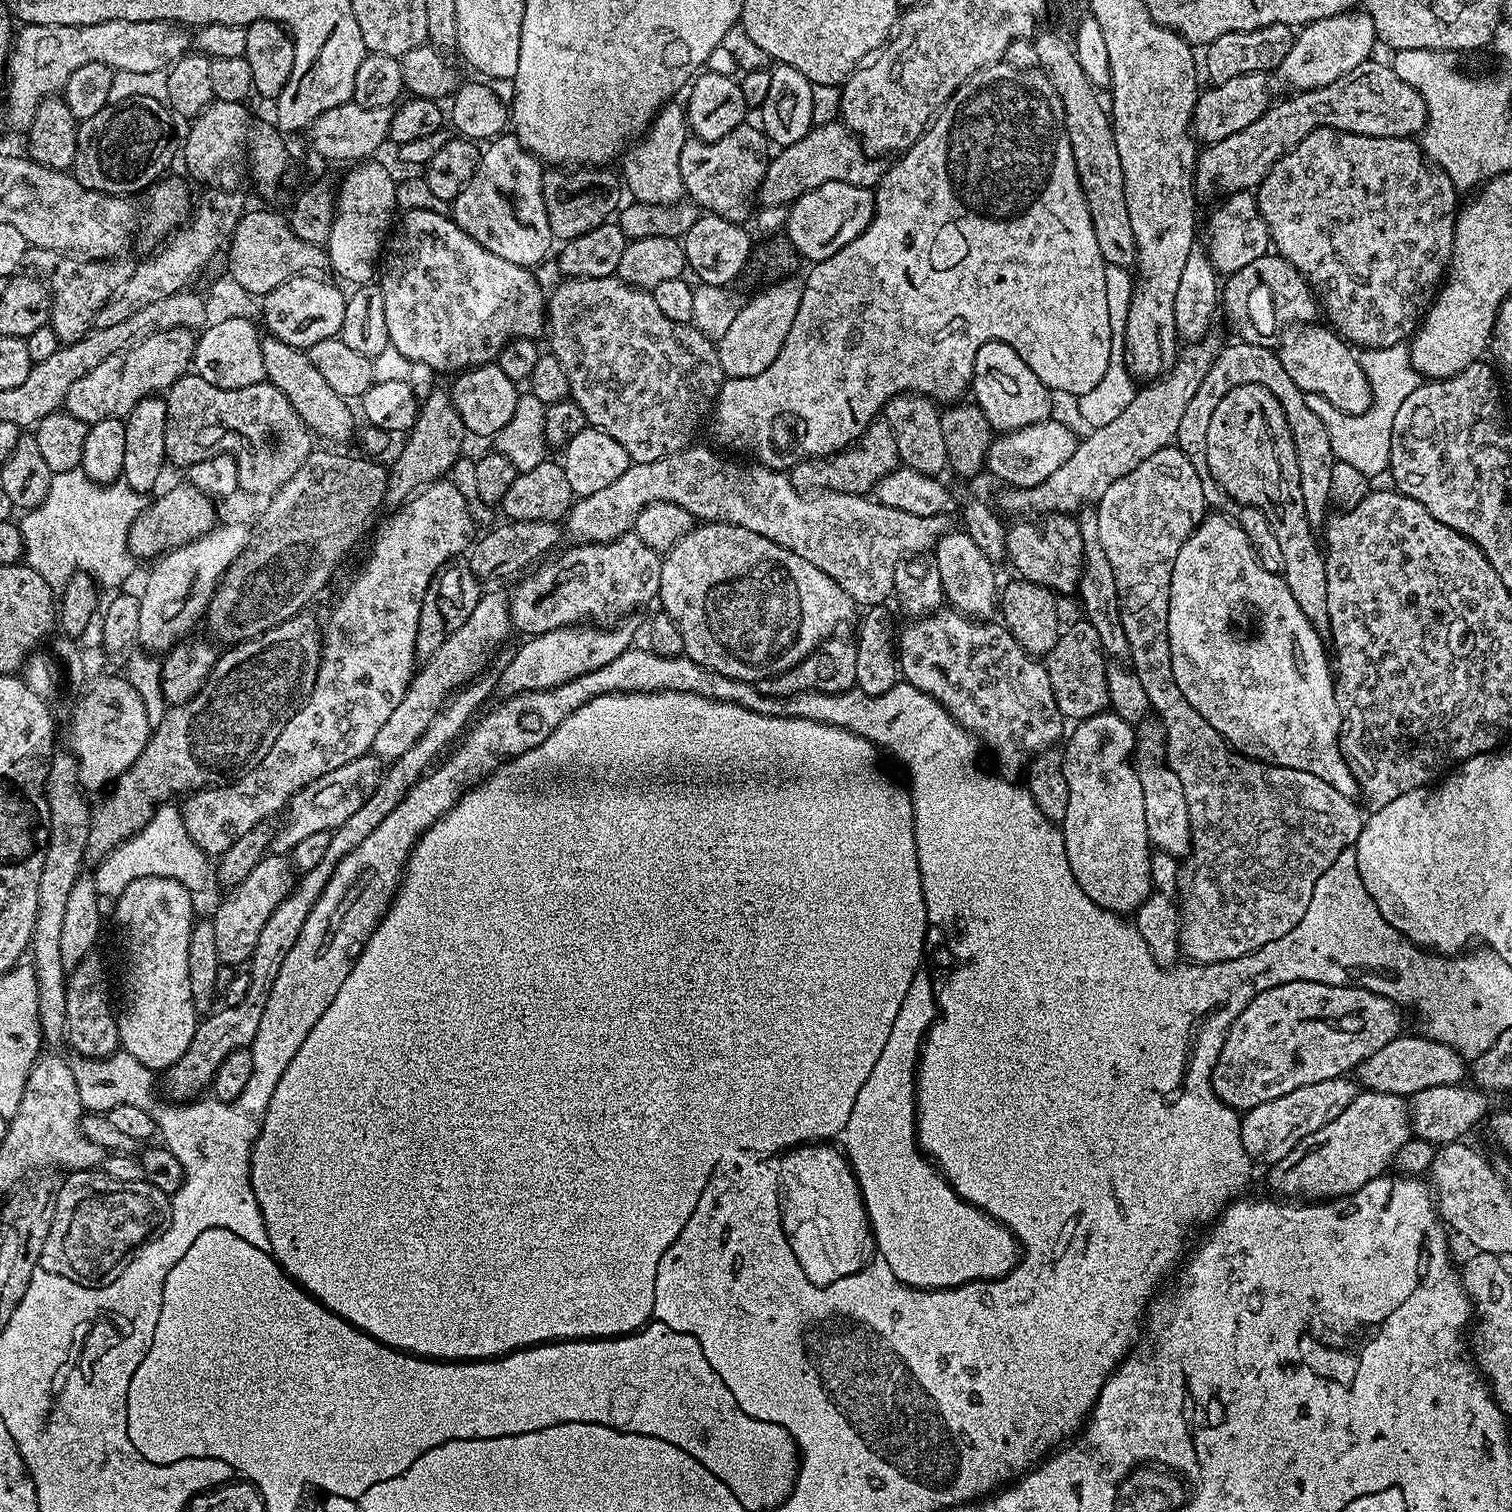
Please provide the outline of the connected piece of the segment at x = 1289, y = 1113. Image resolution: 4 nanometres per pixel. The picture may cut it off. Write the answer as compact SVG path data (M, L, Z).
M1343 1076L1300 1086L1290 1094L1259 1103L1258 1106L1247 1109L1241 1117L1240 1138L1243 1148L1253 1158L1266 1156L1275 1149L1279 1157L1284 1156L1302 1138L1308 1137L1314 1130L1321 1129L1326 1122L1333 1121L1342 1114L1356 1097L1357 1091L1357 1083Z

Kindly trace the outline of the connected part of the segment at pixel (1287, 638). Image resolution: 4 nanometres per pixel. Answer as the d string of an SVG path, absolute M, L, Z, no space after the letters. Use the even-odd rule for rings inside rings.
M1223 514L1205 515L1202 523L1182 542L1178 554L1174 558L1172 567L1172 577L1170 578L1170 598L1168 599L1168 641L1170 642L1170 666L1174 674L1174 682L1182 694L1182 698L1218 734L1228 745L1243 756L1248 756L1252 760L1262 760L1265 764L1277 764L1290 770L1306 770L1314 774L1314 778L1322 778L1338 794L1342 794L1348 800L1356 800L1360 796L1360 787L1350 766L1344 760L1340 752L1340 707L1336 701L1336 685L1334 683L1334 672L1330 667L1330 656L1326 651L1326 644L1322 641L1321 633L1316 631L1316 627L1302 614L1298 602L1294 602L1294 594L1290 594L1290 586L1286 586L1283 575L1280 572L1266 570L1266 566L1260 564L1260 559L1256 556L1256 551L1252 548L1252 543L1246 538L1246 534L1236 524L1235 519Z

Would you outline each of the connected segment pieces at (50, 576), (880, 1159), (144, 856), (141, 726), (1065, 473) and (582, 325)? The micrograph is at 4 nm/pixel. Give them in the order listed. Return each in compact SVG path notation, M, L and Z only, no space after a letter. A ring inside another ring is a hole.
M80 469L74 471L64 471L53 473L50 491L47 494L46 498L39 504L37 508L31 508L28 511L25 511L21 516L22 520L18 522L18 527L20 530L21 537L21 547L22 554L25 560L25 563L28 567L38 571L38 574L42 576L54 590L63 589L64 585L67 584L69 579L73 577L77 572L84 572L89 574L90 577L95 581L97 585L101 587L106 586L108 588L114 588L122 583L124 583L134 570L134 563L136 563L136 558L133 556L131 551L128 549L129 542L129 532L133 522L136 520L137 516L146 508L148 502L145 498L145 495L141 492L133 490L129 484L125 483L123 480L116 481L113 484L101 485L96 484L94 481L89 479L87 475Z
M921 970L914 974L914 982L910 982L906 998L902 998L902 1006L894 1017L890 1038L886 1038L886 1046L882 1046L882 1054L878 1062L874 1062L870 1078L862 1082L862 1090L858 1090L858 1098L854 1098L850 1122L846 1122L842 1133L842 1151L856 1175L879 1259L894 1270L902 1283L911 1288L931 1290L957 1288L973 1280L999 1280L1018 1263L1018 1241L999 1220L967 1204L916 1142L916 1070L924 1035L938 1015L938 992L934 984L932 988L932 980L926 972Z
M172 802L159 805L146 826L142 826L142 830L123 840L113 852L109 852L95 865L94 879L100 898L118 898L126 890L126 886L130 886L130 882L147 876L174 878L189 886L195 886L203 878L206 853L190 838L184 825L183 813L174 805Z
M104 674L87 685L88 693L76 704L72 721L68 724L70 751L80 763L80 786L85 793L91 794L101 788L107 789L142 754L153 727L147 722L147 710L137 690L123 675Z
M1212 334L1205 335L1197 341L1181 347L1172 367L1159 380L1151 381L1147 386L1141 387L1137 391L1136 397L1130 402L1130 406L1126 406L1126 410L1122 410L1122 414L1118 414L1118 418L1114 418L1114 422L1106 422L1106 426L1091 429L1087 433L1089 436L1085 440L1083 437L1077 443L1074 454L1070 454L1070 458L1066 458L1066 462L1062 462L1062 466L1058 466L1058 470L1054 470L1054 474L1050 474L1050 478L1029 488L1005 487L1003 489L1005 492L1000 496L1001 509L999 508L999 511L1001 513L1003 513L1002 511L1009 512L1010 515L1016 516L1012 518L1028 518L1031 517L1028 516L1031 512L1040 512L1036 514L1076 514L1085 506L1095 505L1102 498L1102 494L1106 494L1110 482L1122 478L1122 474L1130 474L1130 470L1134 470L1134 466L1138 466L1138 462L1150 458L1150 454L1169 447L1175 441L1182 413L1185 412L1186 405L1190 403L1190 398L1194 398L1194 390L1198 390L1198 386L1202 384L1206 370L1210 370L1221 347L1221 341L1216 341Z
M607 276L606 278L586 278L585 280L570 280L567 278L559 281L557 286L546 300L546 337L552 343L551 355L562 362L562 370L566 370L566 378L570 378L570 396L578 406L582 406L582 414L586 414L589 425L597 428L599 432L610 434L622 450L626 450L629 461L633 464L642 462L654 462L658 458L672 456L681 452L693 443L696 431L705 427L706 421L711 417L716 400L720 396L720 388L726 379L722 366L718 362L716 344L703 335L692 324L675 324L662 310L658 310L658 302L654 302L651 291L643 288L635 288L634 285L621 280L619 276Z

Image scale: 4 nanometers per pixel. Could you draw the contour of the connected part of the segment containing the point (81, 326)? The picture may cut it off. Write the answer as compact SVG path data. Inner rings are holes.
M31 246L26 248L23 267L31 270L37 277L46 278L52 297L50 327L54 334L58 334L61 345L72 344L91 332L98 310L102 310L102 306L106 306L108 299L116 295L122 286L126 286L126 282L134 274L137 261L120 259L81 260L54 250Z

